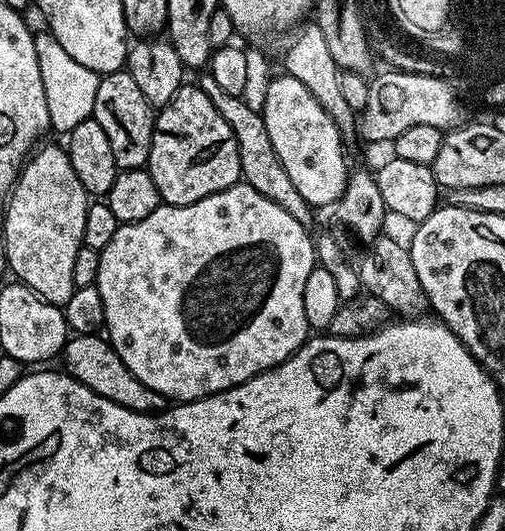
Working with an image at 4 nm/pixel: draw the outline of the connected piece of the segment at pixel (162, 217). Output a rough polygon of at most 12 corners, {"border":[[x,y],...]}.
{"border":[[243,182],[100,252],[108,343],[172,402],[293,356],[318,261]]}

